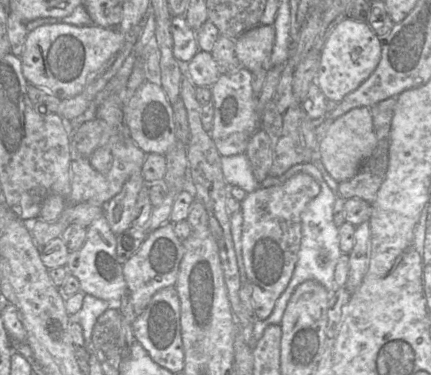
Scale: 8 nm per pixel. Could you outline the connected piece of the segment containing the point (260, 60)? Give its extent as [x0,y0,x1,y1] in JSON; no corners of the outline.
[235,24,274,73]

